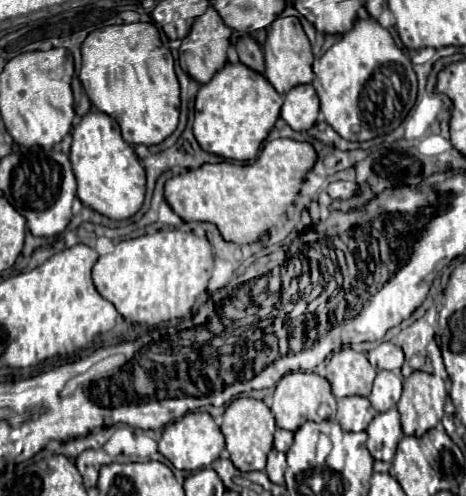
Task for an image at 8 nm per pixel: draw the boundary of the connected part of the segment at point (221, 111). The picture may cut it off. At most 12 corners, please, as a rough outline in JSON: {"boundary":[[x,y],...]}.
{"boundary":[[227,63],[195,97],[203,151],[251,161],[283,97]]}

